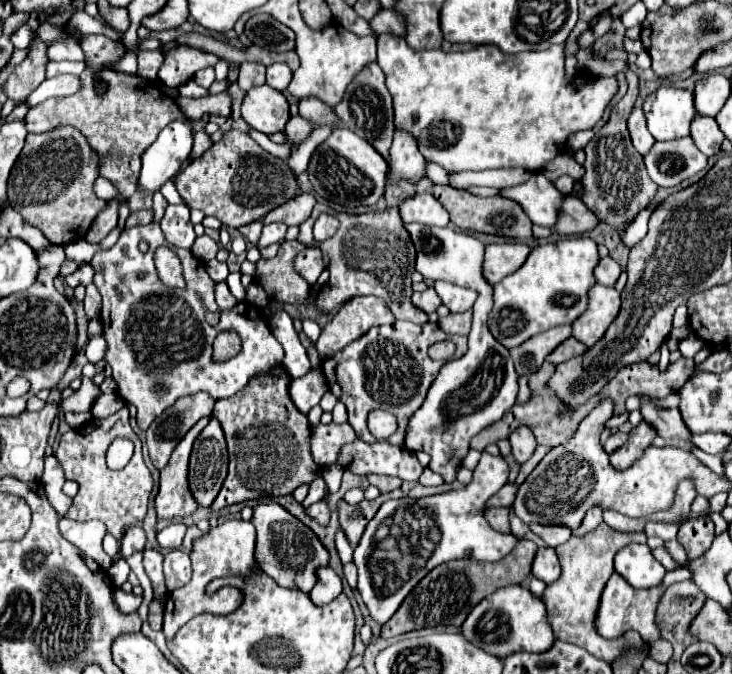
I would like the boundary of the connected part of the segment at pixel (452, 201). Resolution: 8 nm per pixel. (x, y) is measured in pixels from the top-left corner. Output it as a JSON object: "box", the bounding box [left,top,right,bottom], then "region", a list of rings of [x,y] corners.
{"box":[433,186,531,240],"region":[[[433,186],[433,196],[445,206],[445,210],[451,216],[451,222],[461,228],[461,230],[473,230],[473,232],[485,232],[485,234],[499,234],[499,236],[507,236],[507,238],[519,238],[519,240],[527,240],[531,238],[531,222],[529,216],[521,210],[521,206],[517,206],[517,202],[513,200],[505,200],[501,196],[491,196],[491,198],[481,198],[481,196],[473,196],[469,192],[451,188],[451,186]]]}

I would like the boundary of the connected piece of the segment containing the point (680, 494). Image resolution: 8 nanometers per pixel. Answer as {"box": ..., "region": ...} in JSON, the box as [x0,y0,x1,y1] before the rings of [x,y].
{"box":[653,480,697,524],"region":[[[681,480],[677,486],[677,492],[675,492],[675,498],[673,498],[673,506],[669,510],[653,514],[653,518],[655,520],[673,520],[673,522],[681,524],[679,516],[689,512],[689,506],[695,500],[695,496],[697,496],[697,490],[695,490],[693,480]]]}

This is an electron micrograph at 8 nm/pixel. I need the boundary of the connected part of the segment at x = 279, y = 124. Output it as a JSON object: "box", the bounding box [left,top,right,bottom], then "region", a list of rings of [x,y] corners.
{"box":[241,84,289,134],"region":[[[263,84],[245,94],[241,116],[251,128],[263,134],[275,134],[281,132],[289,120],[289,104],[281,92]]]}

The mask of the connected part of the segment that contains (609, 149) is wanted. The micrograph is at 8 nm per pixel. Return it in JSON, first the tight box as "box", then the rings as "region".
{"box":[581,70,659,228],"region":[[[627,70],[627,82],[629,82],[629,92],[613,106],[611,116],[605,122],[605,126],[585,146],[587,158],[583,162],[585,174],[581,178],[581,184],[585,190],[581,200],[585,202],[585,206],[589,210],[593,210],[593,214],[599,218],[599,222],[605,222],[615,228],[631,222],[643,208],[647,208],[659,188],[657,184],[653,184],[649,180],[645,164],[641,162],[643,156],[637,154],[637,150],[633,148],[627,126],[625,126],[629,110],[633,108],[633,100],[637,98],[637,84],[633,80],[633,72],[629,72],[629,70]]]}

